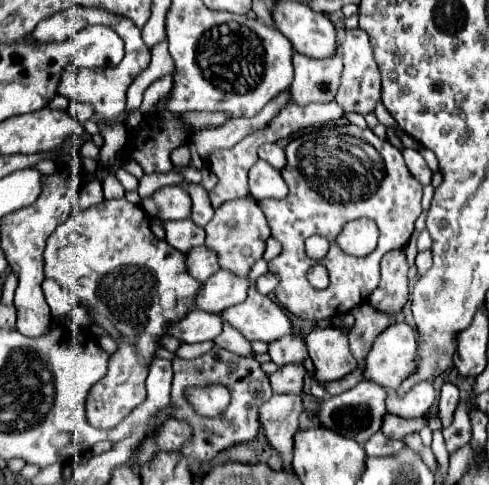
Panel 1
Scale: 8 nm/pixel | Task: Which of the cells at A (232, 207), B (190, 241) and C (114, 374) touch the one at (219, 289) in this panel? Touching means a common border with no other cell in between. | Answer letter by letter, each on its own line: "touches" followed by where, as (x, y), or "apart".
A: touches (234, 272)
B: apart
C: touches (198, 295)

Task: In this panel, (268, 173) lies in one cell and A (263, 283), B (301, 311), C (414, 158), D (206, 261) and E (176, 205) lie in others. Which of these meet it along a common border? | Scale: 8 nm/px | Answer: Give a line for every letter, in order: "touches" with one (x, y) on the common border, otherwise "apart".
A: apart
B: touches (283, 196)
C: apart
D: apart
E: apart

